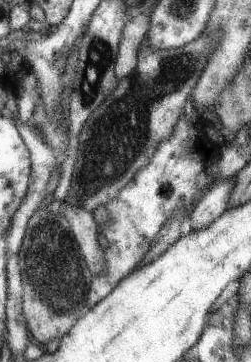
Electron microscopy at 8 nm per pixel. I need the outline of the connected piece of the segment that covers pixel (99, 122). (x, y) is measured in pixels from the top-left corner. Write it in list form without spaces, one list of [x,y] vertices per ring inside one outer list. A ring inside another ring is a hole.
[[[222,31],[202,32],[194,41],[185,46],[166,49],[166,51],[154,49],[152,43],[148,43],[148,37],[142,38],[142,43],[138,45],[138,51],[136,51],[136,57],[138,57],[136,69],[128,77],[118,80],[118,87],[104,103],[100,104],[100,107],[90,114],[90,117],[86,118],[78,133],[76,162],[70,179],[70,189],[62,202],[61,210],[66,209],[64,205],[74,203],[74,207],[84,207],[86,211],[93,213],[99,205],[105,206],[110,199],[114,199],[126,187],[126,182],[131,180],[140,169],[144,169],[144,165],[150,161],[150,157],[158,149],[158,145],[170,137],[170,133],[177,126],[178,119],[184,114],[187,99],[192,95],[198,79],[202,77],[202,71],[206,69],[206,63],[208,63],[208,55],[214,51],[214,45],[220,41],[220,35]]]

